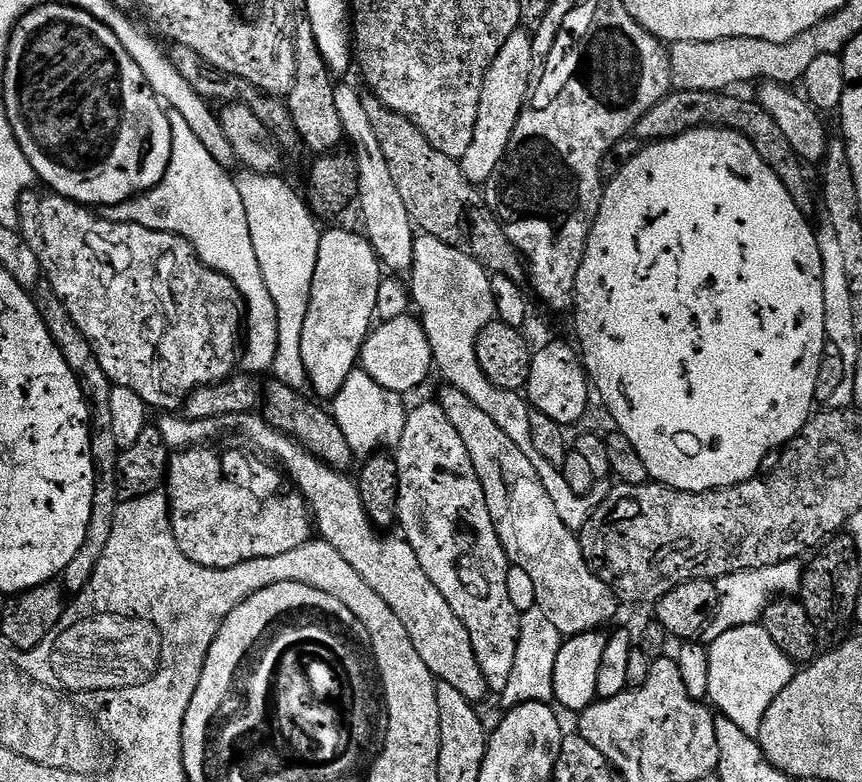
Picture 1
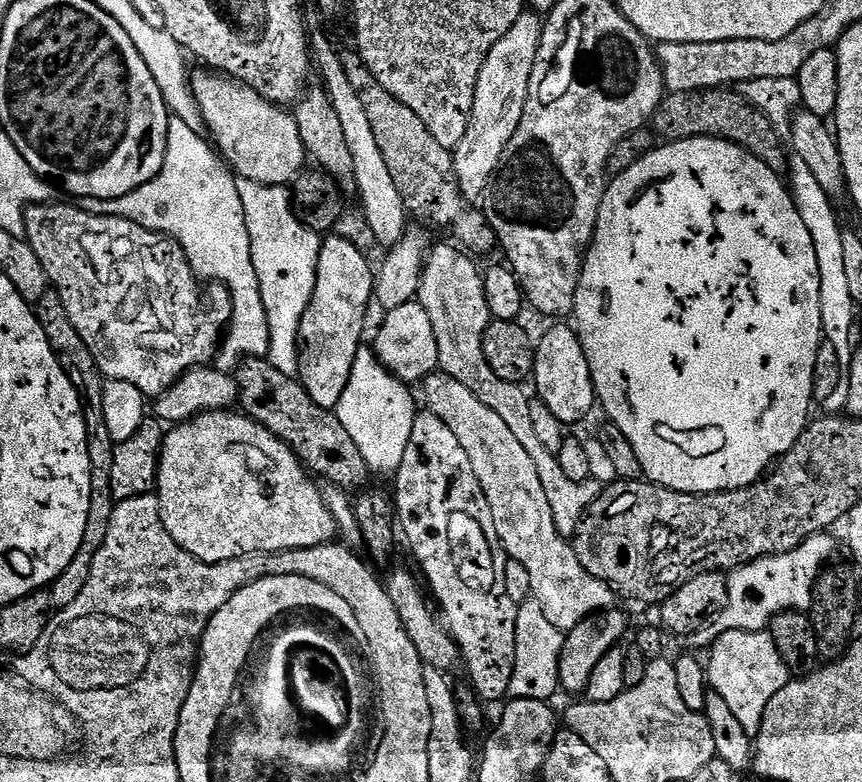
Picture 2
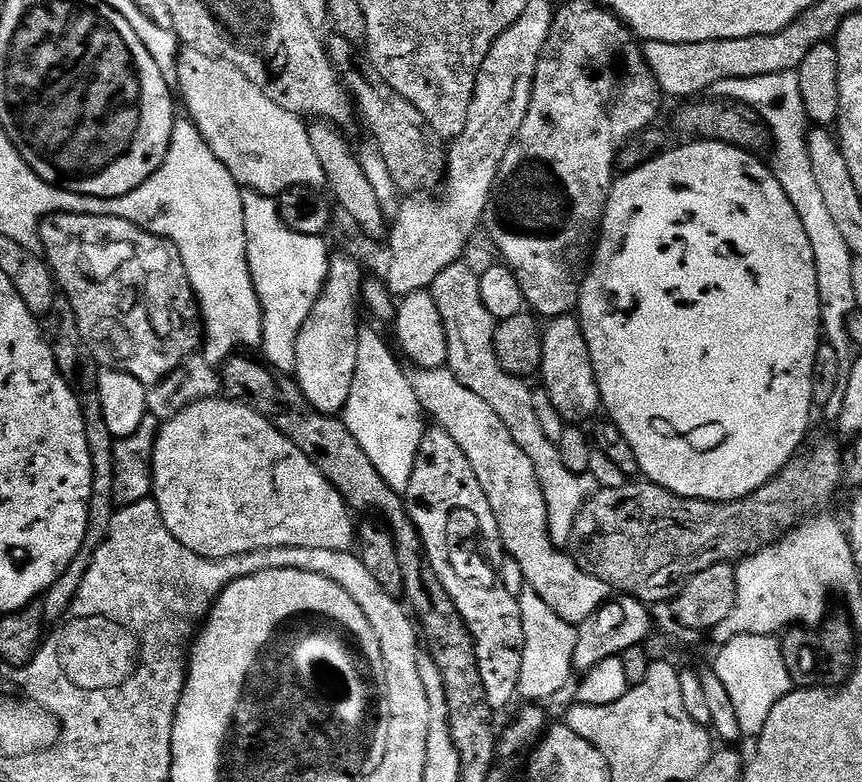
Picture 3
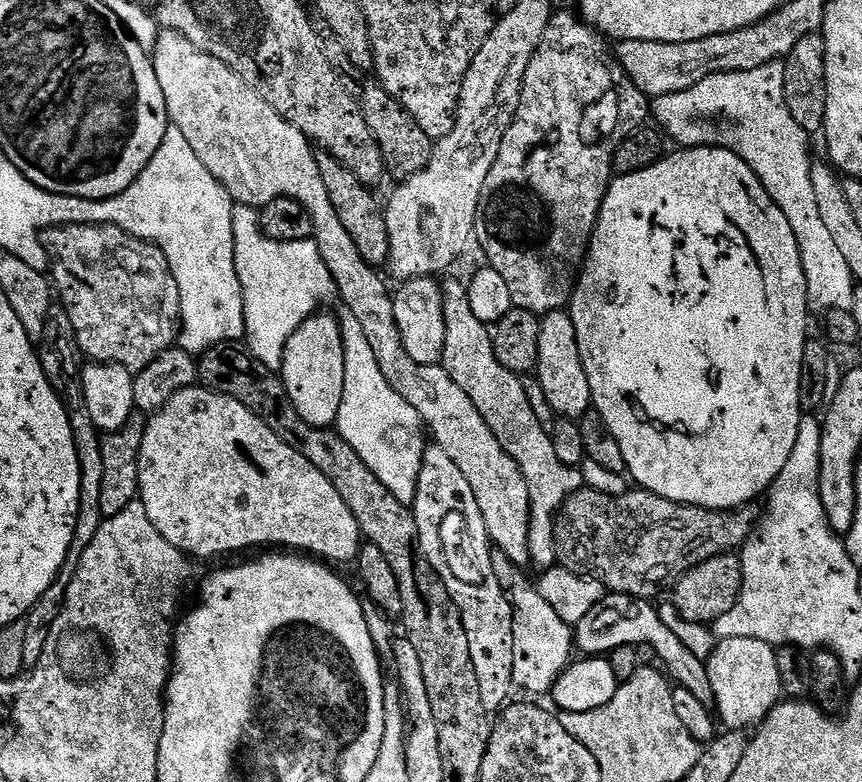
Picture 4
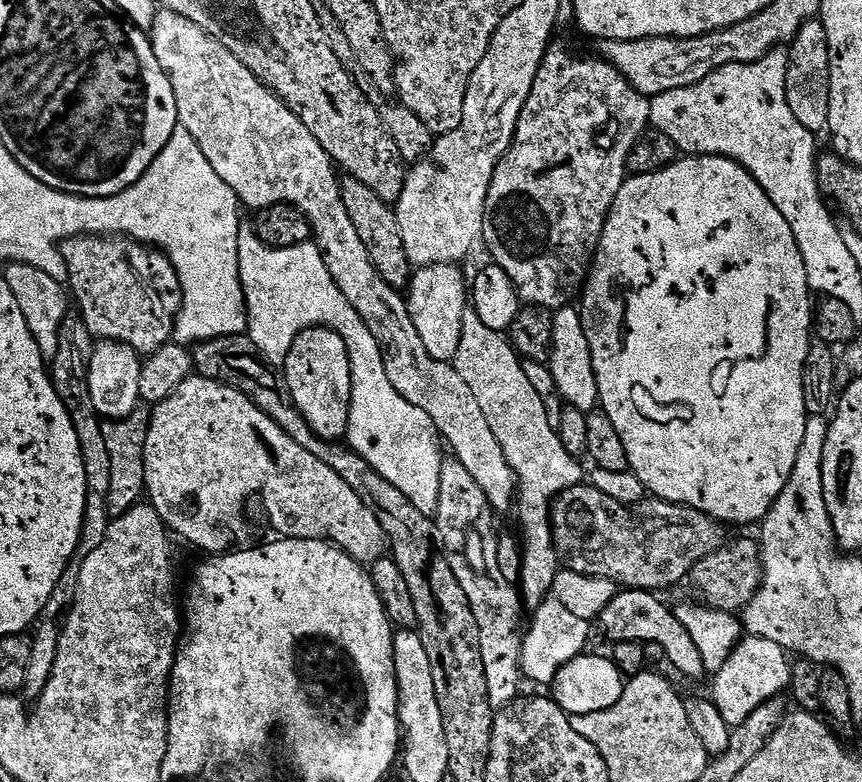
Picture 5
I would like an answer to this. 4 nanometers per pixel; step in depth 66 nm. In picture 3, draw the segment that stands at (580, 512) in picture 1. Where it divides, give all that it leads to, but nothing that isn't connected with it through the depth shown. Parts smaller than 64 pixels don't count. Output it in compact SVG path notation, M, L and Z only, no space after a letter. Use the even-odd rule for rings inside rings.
M457 262L446 266L434 278L430 291L444 323L448 343L448 371L456 375L458 382L462 382L466 390L474 390L474 394L478 394L478 398L482 398L482 402L486 402L486 406L490 406L490 410L494 410L494 414L498 414L498 418L506 422L510 438L514 438L514 442L522 446L526 458L534 462L549 511L554 514L564 511L564 502L570 498L570 512L579 512L581 505L599 491L597 479L589 472L575 473L562 466L559 447L550 438L546 438L546 434L542 434L538 414L534 414L533 389L527 388L524 385L527 383L521 377L511 376L506 370L502 370L492 345L497 321L492 319L490 310L482 306L479 275L475 271L472 273L464 262Z

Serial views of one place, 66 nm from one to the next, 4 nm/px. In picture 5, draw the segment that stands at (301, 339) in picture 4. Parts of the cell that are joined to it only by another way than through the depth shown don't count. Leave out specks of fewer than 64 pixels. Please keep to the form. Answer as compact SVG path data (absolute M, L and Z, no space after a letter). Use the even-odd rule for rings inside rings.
M307 328L292 340L290 350L284 357L282 371L282 380L292 407L300 412L312 433L321 440L343 441L348 430L352 380L348 351L338 334L329 328Z

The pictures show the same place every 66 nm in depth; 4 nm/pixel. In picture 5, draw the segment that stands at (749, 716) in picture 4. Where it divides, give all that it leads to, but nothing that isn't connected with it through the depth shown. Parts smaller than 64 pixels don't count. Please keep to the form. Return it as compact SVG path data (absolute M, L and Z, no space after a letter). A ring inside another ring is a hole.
M745 635L736 645L730 658L712 679L710 700L716 704L719 714L730 726L741 724L768 700L777 699L780 691L787 689L792 683L792 664L789 653L784 651L778 642L770 642L770 638L758 638Z

